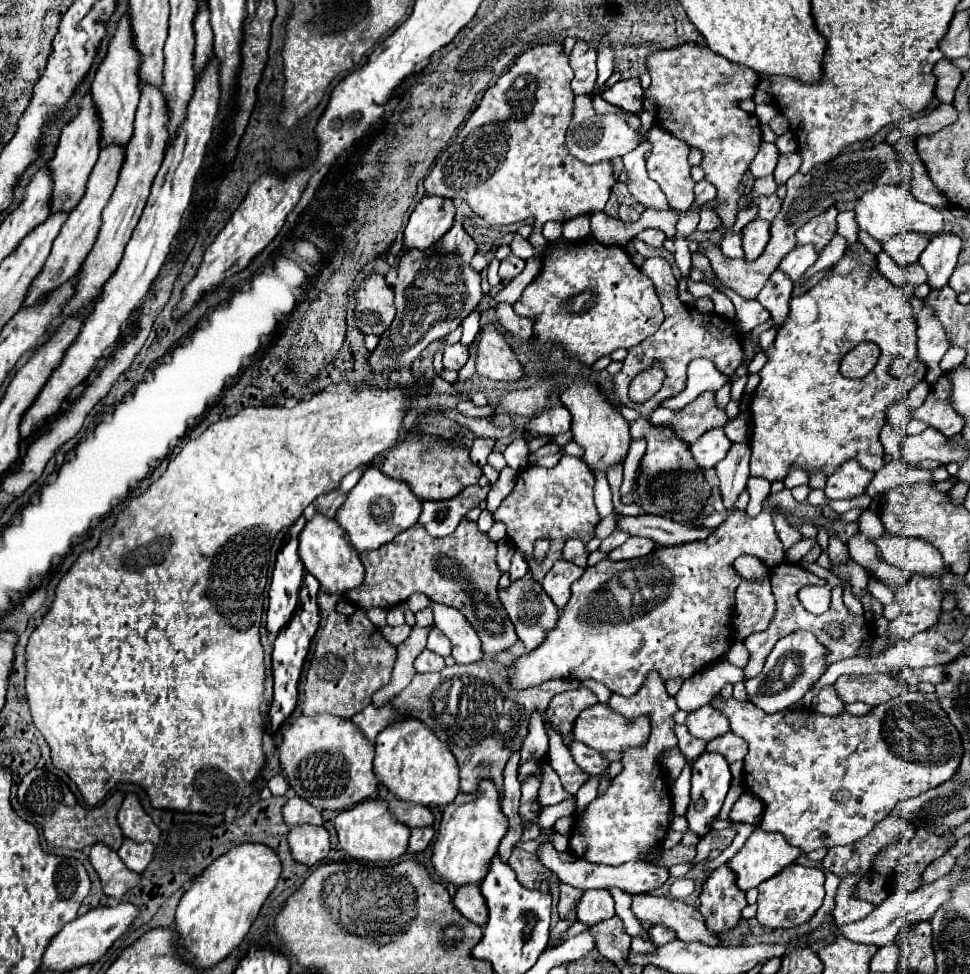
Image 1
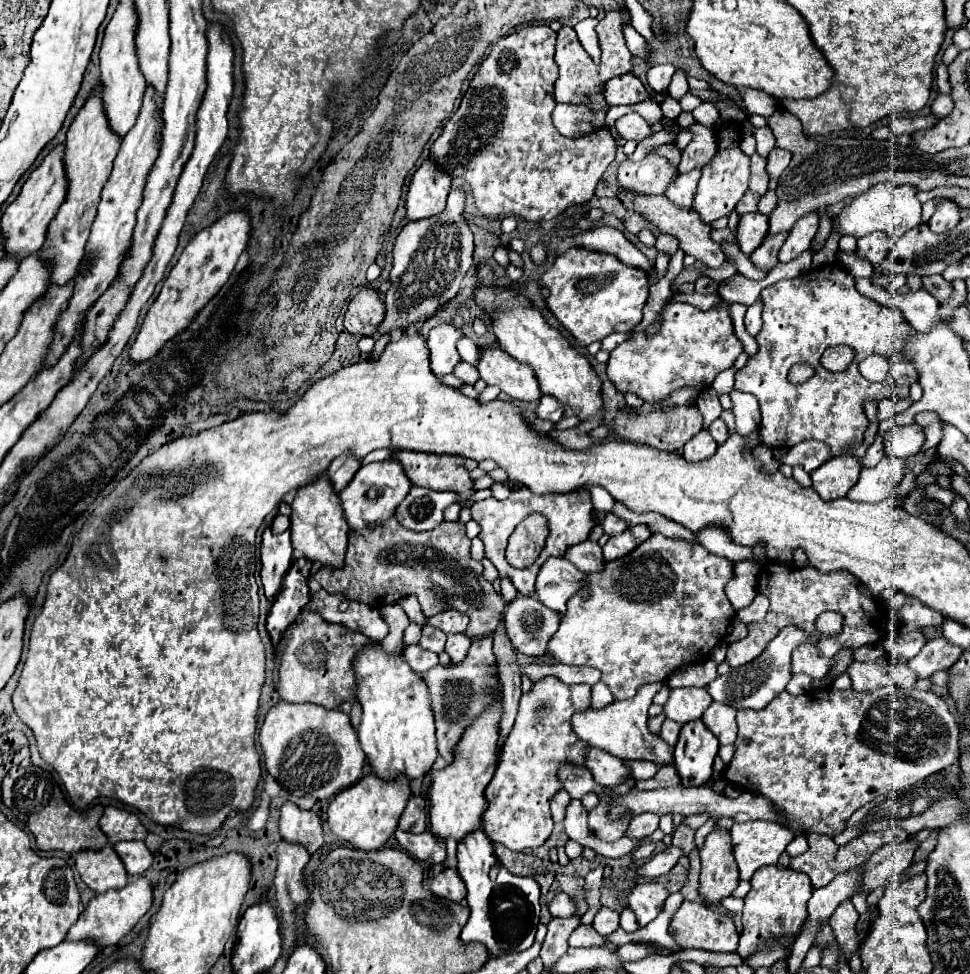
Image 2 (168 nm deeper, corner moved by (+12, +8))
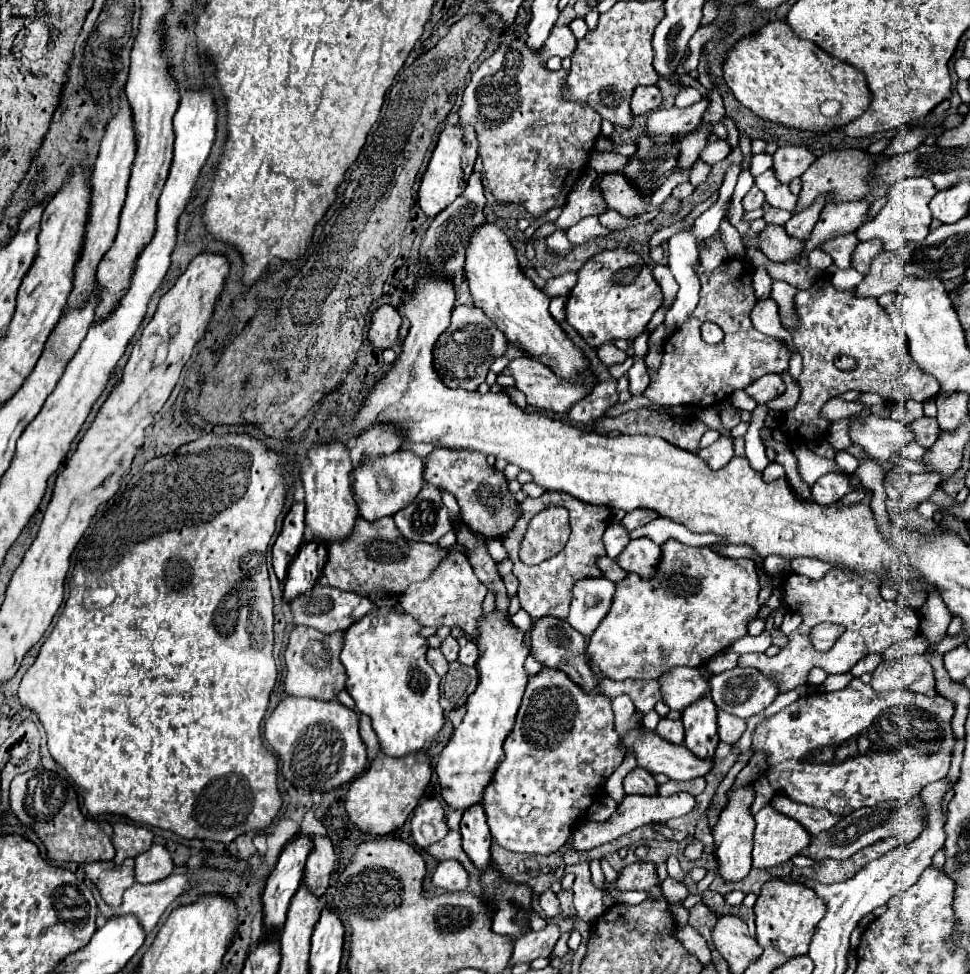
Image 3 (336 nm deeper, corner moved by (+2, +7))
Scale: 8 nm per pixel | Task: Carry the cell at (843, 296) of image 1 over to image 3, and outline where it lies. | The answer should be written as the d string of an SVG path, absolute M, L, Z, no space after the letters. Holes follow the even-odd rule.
M822 275L820 279L816 279L812 283L812 287L796 289L794 317L798 319L798 327L788 329L788 331L792 335L794 345L800 349L800 355L804 357L804 371L796 379L796 385L800 387L800 399L792 409L782 411L782 419L780 419L780 423L786 427L786 437L788 437L790 443L820 441L832 425L830 419L820 415L820 409L824 407L826 401L830 401L832 397L838 397L846 391L852 391L852 389L854 391L872 391L872 393L878 393L878 395L882 395L882 397L886 397L894 403L904 403L904 401L910 401L910 399L926 401L928 397L934 397L938 393L938 381L924 375L922 371L918 371L918 365L910 359L908 339L900 337L900 333L894 329L894 323L892 323L890 315L884 311L884 307L880 307L878 299L856 297L854 289L840 291L832 285L828 275ZM836 355L854 357L856 359L854 371L836 369L836 365L834 365Z

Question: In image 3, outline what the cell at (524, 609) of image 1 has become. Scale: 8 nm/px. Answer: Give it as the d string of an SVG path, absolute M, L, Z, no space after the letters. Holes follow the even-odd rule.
M546 617L546 619L538 619L530 633L526 633L526 645L530 649L530 655L540 661L546 667L552 669L560 669L564 671L574 683L578 683L586 693L596 693L596 683L598 679L594 677L592 669L588 667L588 657L586 657L586 637L578 635L578 631L574 631L566 619L554 619L554 617Z

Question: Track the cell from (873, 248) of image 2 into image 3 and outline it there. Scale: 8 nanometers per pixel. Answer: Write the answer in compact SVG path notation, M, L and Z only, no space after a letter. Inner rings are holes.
M872 239L872 241L864 241L856 247L854 255L852 255L852 267L860 273L870 271L870 263L874 259L874 255L880 255L884 251L882 241L880 239Z

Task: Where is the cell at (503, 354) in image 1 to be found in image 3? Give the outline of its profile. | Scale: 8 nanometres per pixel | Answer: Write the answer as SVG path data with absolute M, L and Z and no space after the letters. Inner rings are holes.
M518 357L502 371L516 381L516 387L526 395L528 405L538 411L566 413L568 407L582 397L588 389L558 379L546 365L532 357Z

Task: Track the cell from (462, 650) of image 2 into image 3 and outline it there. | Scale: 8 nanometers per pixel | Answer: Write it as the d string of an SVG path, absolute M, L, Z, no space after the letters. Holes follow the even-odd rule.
M460 637L458 643L460 643L458 661L464 663L464 665L474 665L476 661L472 661L472 659L478 659L478 645L476 645L476 641L470 639L470 637Z

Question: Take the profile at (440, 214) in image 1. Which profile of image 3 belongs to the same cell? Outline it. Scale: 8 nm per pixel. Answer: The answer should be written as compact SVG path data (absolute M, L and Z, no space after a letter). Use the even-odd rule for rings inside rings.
M454 125L454 127L446 127L440 133L438 145L430 157L430 163L426 167L426 173L422 177L420 191L418 191L418 203L420 203L422 211L428 215L428 219L434 219L458 195L462 195L462 191L466 189L466 183L468 183L468 177L472 175L472 167L476 161L476 149L478 149L478 143L476 143L476 135L474 135L474 127L460 129L458 125Z

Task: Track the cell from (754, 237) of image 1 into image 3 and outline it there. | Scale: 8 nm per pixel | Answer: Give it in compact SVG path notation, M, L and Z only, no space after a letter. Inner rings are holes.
M766 225L764 231L758 233L760 251L772 261L792 261L800 255L804 243L790 237L780 225Z

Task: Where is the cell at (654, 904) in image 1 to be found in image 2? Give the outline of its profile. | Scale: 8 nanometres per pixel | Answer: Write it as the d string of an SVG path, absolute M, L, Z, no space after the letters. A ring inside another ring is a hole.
M682 902L682 906L678 908L678 912L674 914L672 922L670 922L670 930L674 932L674 938L680 946L684 948L700 948L700 950L708 950L708 952L736 952L738 948L738 930L734 926L734 920L728 912L716 912L706 904L698 904L698 902Z

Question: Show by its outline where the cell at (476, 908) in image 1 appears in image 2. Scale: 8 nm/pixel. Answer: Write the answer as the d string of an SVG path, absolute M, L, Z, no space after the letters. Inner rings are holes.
M444 868L440 874L436 874L430 882L430 890L436 896L448 898L448 900L454 900L454 902L464 902L464 898L466 898L464 882L456 874L456 868Z

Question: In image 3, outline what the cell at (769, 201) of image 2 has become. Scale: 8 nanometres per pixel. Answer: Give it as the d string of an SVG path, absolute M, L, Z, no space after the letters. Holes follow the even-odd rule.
M768 203L763 206L763 209L763 219L766 224L783 226L792 217L791 213L779 208L772 207Z

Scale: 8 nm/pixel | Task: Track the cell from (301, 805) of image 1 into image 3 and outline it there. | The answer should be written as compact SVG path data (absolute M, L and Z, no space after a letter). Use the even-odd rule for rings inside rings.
M310 835L312 839L312 851L306 859L306 869L304 869L304 879L306 885L316 893L324 895L330 883L330 875L334 871L334 847L332 839L328 835Z

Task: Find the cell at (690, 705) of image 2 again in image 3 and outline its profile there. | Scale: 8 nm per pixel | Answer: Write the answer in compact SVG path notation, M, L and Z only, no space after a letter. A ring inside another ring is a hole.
M676 667L660 677L664 701L674 711L684 711L690 703L706 697L710 693L710 685L702 679L698 669Z

